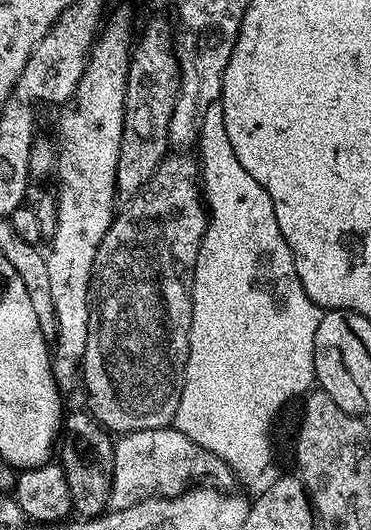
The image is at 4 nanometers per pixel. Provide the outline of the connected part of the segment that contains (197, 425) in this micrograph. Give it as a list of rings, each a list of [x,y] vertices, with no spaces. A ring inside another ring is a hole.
[[[219,101],[212,103],[203,117],[199,150],[208,227],[204,229],[196,268],[190,279],[192,327],[184,387],[174,426],[212,454],[217,454],[235,475],[256,478],[272,462],[272,442],[268,439],[272,417],[288,406],[289,395],[298,390],[308,394],[313,389],[316,376],[314,332],[318,332],[322,310],[309,295],[300,296],[308,294],[306,288],[302,288],[302,292],[296,294],[296,314],[292,316],[288,312],[288,258],[290,256],[290,262],[294,262],[294,256],[282,236],[282,228],[278,228],[278,216],[274,216],[274,204],[266,188],[262,188],[262,184],[238,164],[238,156],[234,156]]]

